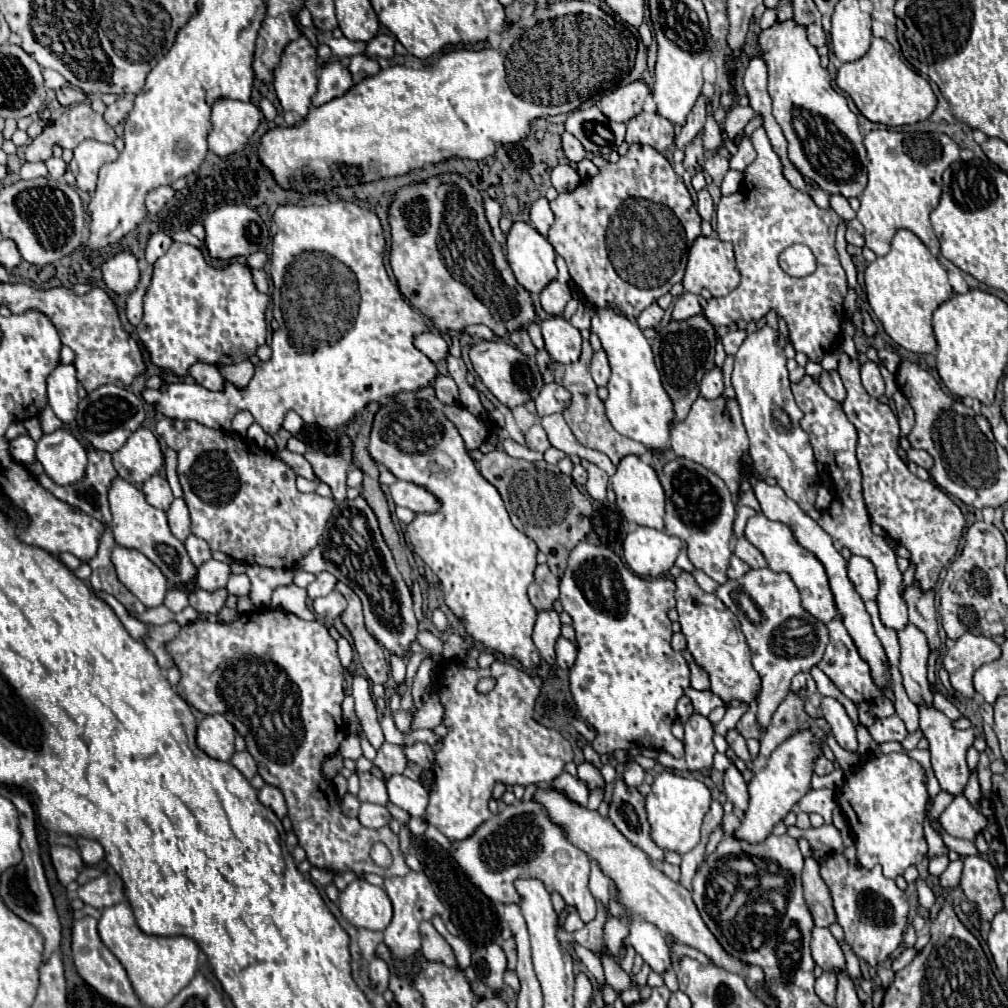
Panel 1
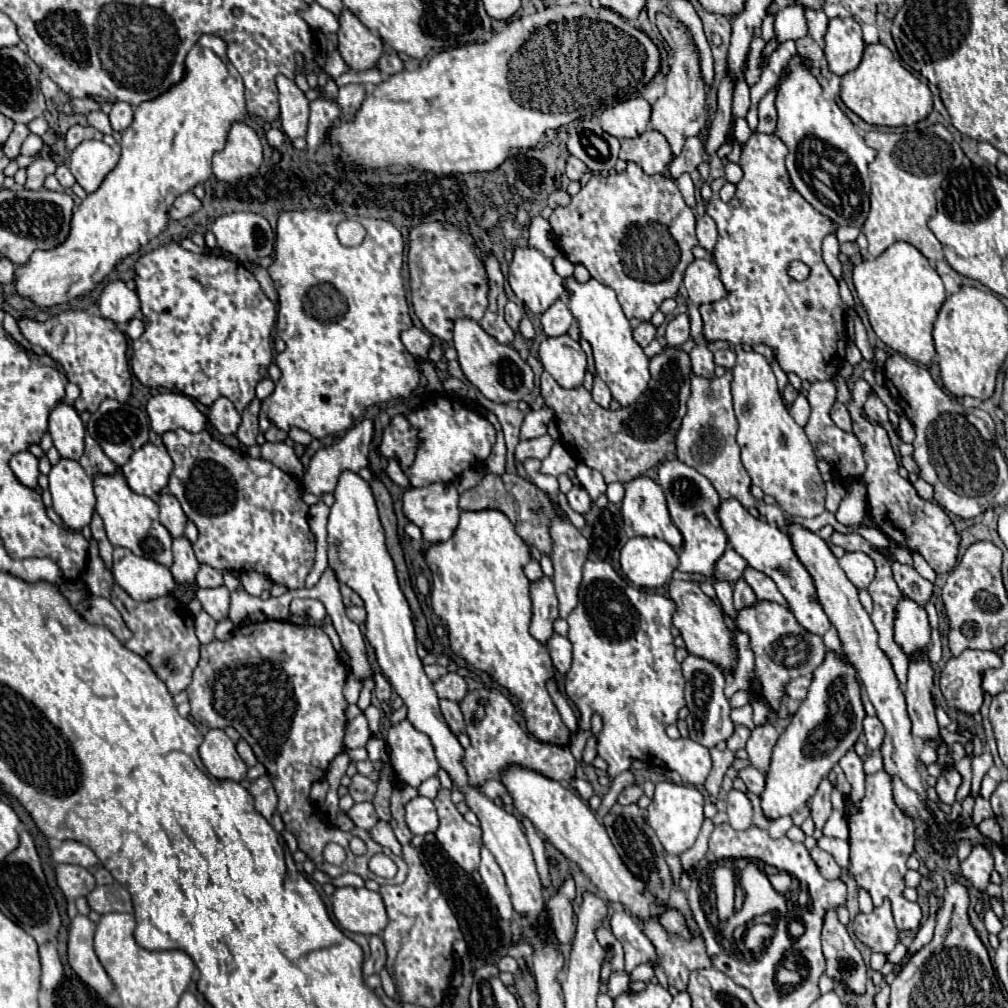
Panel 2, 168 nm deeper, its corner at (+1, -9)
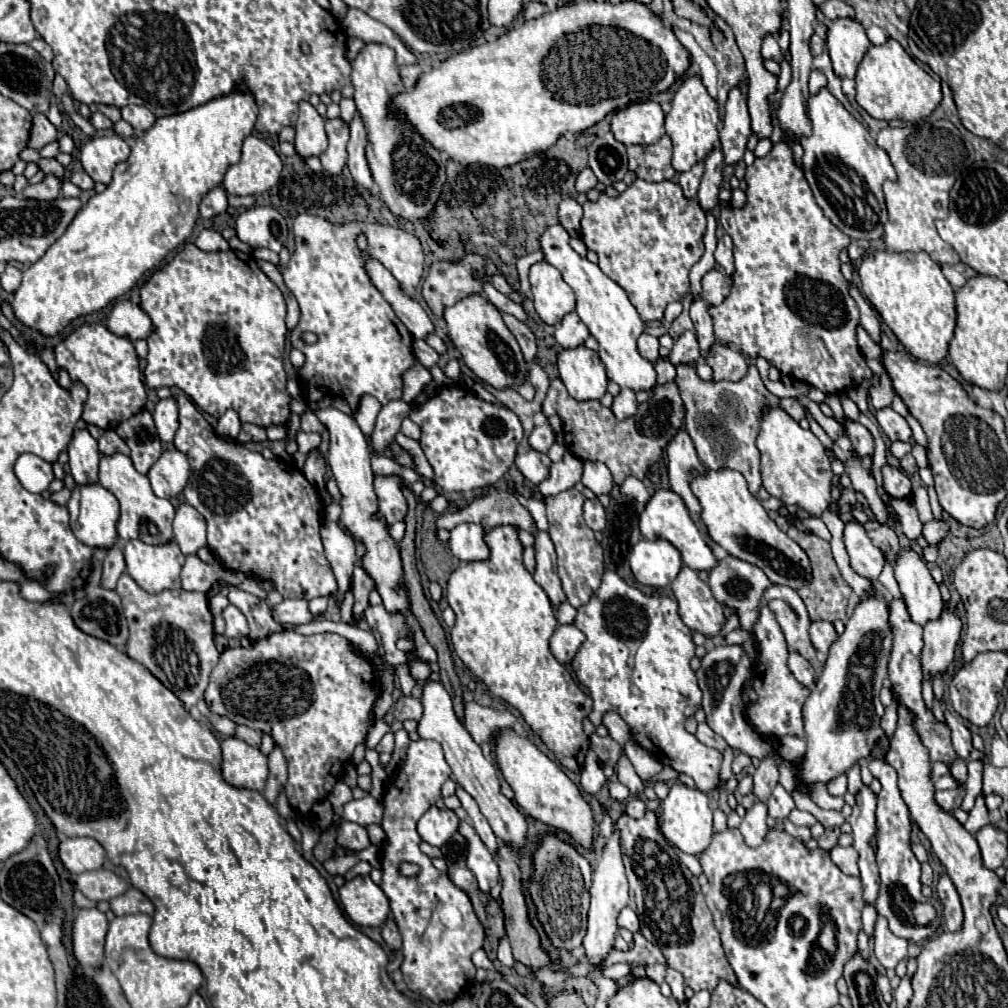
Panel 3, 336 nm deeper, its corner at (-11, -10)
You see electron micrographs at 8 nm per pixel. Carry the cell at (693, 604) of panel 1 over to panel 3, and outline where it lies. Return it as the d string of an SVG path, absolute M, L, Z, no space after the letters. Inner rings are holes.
M681 566L681 572L671 584L671 590L679 604L679 616L691 630L709 638L723 628L723 606L713 600L707 582L703 582L695 570Z

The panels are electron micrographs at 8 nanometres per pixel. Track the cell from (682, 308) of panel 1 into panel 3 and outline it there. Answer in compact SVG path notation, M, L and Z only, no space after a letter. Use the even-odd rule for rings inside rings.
M683 332L683 334L679 336L679 340L675 342L671 354L669 354L669 362L671 362L673 366L677 366L677 364L695 366L699 358L701 358L701 354L699 354L697 338L693 336L693 332Z

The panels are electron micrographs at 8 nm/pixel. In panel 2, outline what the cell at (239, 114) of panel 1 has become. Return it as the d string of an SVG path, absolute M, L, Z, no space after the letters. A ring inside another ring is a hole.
M235 121L229 129L223 151L213 155L213 175L221 181L233 183L241 177L249 177L263 161L261 141L257 133L243 121Z

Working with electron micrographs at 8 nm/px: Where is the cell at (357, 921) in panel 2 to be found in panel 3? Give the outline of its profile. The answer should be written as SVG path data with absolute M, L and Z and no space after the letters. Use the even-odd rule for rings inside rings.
M355 876L339 888L339 900L347 916L359 926L379 928L389 916L389 900L385 892L369 878Z

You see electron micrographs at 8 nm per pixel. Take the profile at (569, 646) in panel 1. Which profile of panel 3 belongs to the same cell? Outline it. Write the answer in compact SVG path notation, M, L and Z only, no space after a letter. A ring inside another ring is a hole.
M559 624L549 640L551 654L561 662L569 664L577 654L577 648L583 644L585 634L575 624Z

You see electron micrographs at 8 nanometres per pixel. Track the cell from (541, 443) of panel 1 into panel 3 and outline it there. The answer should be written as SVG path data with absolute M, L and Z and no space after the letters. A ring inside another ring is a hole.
M529 450L527 454L519 454L515 458L515 462L517 462L517 468L521 470L521 474L535 486L539 486L549 476L551 460L549 460L547 454Z

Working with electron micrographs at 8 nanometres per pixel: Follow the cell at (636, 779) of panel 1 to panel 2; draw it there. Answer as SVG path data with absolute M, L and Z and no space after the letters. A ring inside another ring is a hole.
M629 785L629 787L625 787L625 789L621 791L621 795L619 795L619 803L621 803L621 805L637 803L641 795L643 795L643 789L641 789L639 785Z

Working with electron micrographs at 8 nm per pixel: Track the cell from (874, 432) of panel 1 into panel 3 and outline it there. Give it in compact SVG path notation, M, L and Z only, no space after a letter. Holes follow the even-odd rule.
M883 466L883 488L889 496L911 498L911 480L895 466Z

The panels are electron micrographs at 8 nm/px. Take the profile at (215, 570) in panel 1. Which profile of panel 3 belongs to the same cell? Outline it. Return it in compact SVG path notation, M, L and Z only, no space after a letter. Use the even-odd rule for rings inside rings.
M229 604L223 610L223 618L227 622L227 630L225 630L227 638L237 638L237 640L247 638L249 626L247 626L247 620L245 620L245 616L243 616L243 612L239 608L235 608L235 606Z

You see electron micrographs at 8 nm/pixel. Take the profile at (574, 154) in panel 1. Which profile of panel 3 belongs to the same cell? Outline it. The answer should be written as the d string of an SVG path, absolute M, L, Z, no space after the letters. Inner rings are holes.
M585 168L585 170L581 170L579 172L579 178L577 178L577 192L581 194L581 192L589 192L591 188L595 188L597 186L597 178L593 176L593 172L589 170L589 168Z

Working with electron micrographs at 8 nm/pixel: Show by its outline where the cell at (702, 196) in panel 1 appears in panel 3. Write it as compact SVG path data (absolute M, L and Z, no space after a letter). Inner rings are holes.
M725 234L725 236L721 236L717 240L715 260L717 260L717 264L723 268L723 272L727 276L733 276L733 272L735 272L735 266L733 266L733 242L731 242L729 234Z

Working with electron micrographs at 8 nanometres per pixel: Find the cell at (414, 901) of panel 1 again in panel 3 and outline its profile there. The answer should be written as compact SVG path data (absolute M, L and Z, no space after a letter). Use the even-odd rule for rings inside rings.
M417 740L409 744L405 762L397 770L395 778L387 782L383 794L383 822L381 828L387 834L383 848L383 880L381 890L389 898L391 912L401 928L403 936L403 964L401 972L409 990L425 996L435 1004L453 1002L467 982L475 976L475 966L471 956L475 950L483 948L485 928L477 914L473 912L469 896L457 888L447 874L439 872L431 858L419 850L419 834L415 830L417 820L441 798L441 786L451 778L451 768L445 762L443 748L435 740ZM413 862L421 872L413 878L401 874L401 864Z

